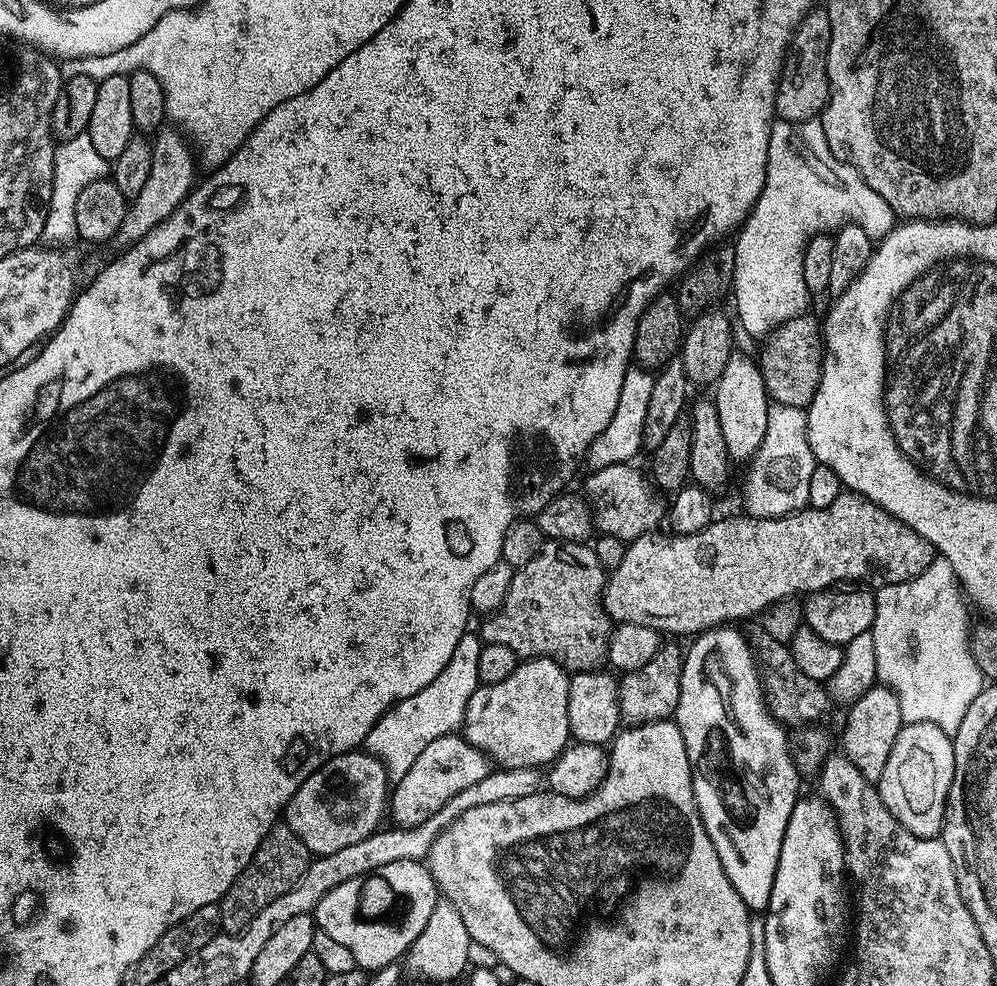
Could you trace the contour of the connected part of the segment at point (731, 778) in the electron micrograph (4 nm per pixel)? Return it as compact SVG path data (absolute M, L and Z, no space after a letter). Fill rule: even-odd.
M736 626L709 628L699 633L683 653L682 694L676 707L674 722L686 742L688 761L692 763L692 789L706 834L718 850L722 870L730 878L730 886L738 890L749 910L760 914L767 909L774 890L782 838L790 822L790 814L798 799L798 769L793 753L786 744L784 732L764 703L757 665L745 635Z

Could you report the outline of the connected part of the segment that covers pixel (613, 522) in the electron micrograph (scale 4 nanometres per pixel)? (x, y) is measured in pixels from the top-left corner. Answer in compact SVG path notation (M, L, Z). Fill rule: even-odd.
M631 463L597 468L588 480L587 499L594 513L595 525L606 536L625 542L637 540L648 532L657 531L666 516L666 500L647 475L632 469Z

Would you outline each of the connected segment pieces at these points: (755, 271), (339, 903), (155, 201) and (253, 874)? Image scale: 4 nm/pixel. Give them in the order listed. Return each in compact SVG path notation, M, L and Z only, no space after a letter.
M777 119L770 134L770 150L766 166L766 182L752 213L744 221L735 237L736 267L732 270L732 287L736 296L736 316L740 324L752 336L767 337L795 316L803 316L809 311L810 293L802 278L802 258L806 246L816 236L835 234L845 224L857 224L879 242L896 227L898 217L886 198L878 198L870 186L848 164L838 162L830 154L826 134L819 122L792 124L788 120Z
M419 860L389 862L365 876L350 878L342 886L334 886L314 913L316 927L330 934L354 954L356 967L365 970L396 964L407 953L408 947L426 930L430 914L438 903L438 889L427 867Z
M161 131L155 137L152 144L150 178L146 180L146 186L142 188L142 194L139 198L131 201L128 205L128 213L122 229L123 239L128 239L128 242L138 241L150 230L154 230L154 226L158 226L161 221L165 220L194 187L192 172L188 169L187 158L184 157L185 141L177 131L168 131Z
M277 822L269 830L266 838L258 846L258 850L250 858L246 870L234 878L230 890L219 902L220 926L225 933L243 932L244 927L251 922L274 898L286 894L306 874L310 863L308 847L290 830L287 824Z

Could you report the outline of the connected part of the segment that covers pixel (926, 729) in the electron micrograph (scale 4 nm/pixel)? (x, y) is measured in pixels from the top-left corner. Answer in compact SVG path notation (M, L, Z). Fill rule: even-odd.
M914 722L905 724L898 738L894 738L894 750L890 750L878 787L886 810L890 810L910 834L931 840L939 837L944 827L944 807L948 804L953 778L952 737L938 730L934 722Z

